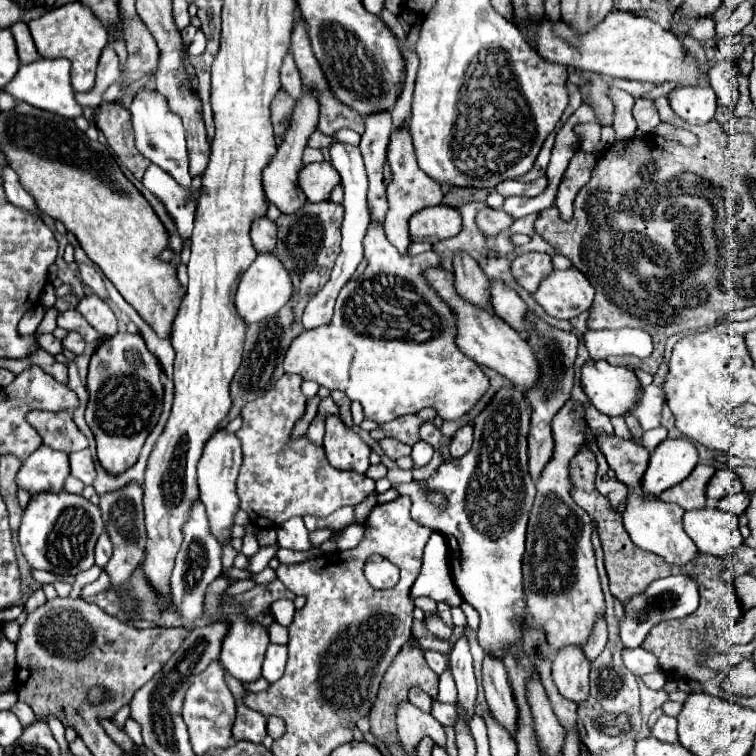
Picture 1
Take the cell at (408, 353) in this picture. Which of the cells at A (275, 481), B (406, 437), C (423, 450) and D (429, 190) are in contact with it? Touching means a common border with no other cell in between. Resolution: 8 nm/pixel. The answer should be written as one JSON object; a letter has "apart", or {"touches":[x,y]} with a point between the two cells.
{"A":{"touches":[295,374]},"B":{"touches":[408,414]},"C":"apart","D":{"touches":[391,242]}}

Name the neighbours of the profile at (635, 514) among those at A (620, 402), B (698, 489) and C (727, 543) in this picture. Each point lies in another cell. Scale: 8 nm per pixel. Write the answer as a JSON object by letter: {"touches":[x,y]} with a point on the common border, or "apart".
{"A":"apart","B":{"touches":[672,502]},"C":{"touches":[687,534]}}

